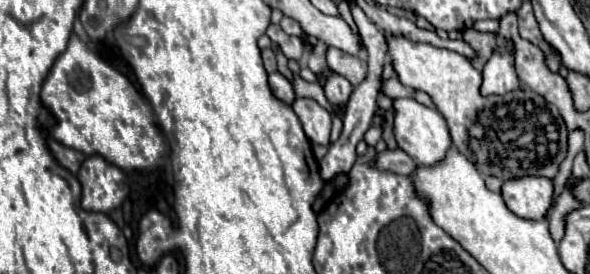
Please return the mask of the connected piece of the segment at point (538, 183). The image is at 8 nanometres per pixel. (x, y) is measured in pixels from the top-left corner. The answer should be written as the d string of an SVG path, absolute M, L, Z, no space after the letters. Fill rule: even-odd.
M517 178L503 182L501 196L511 212L529 220L547 218L553 204L553 182L549 178Z

